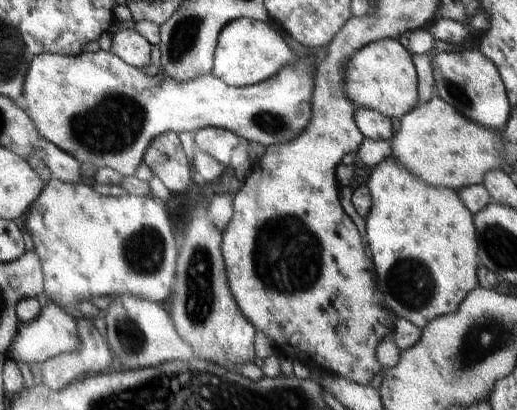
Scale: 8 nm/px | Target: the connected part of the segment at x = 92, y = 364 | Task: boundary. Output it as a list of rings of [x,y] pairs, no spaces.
[[[92,319],[76,320],[80,345],[71,352],[61,353],[43,363],[43,382],[61,390],[87,374],[109,370],[112,356],[106,339],[99,333]]]

